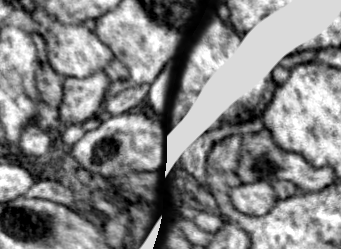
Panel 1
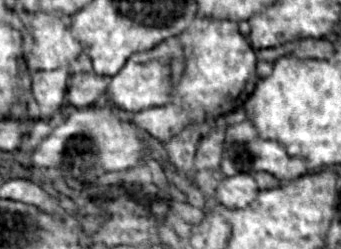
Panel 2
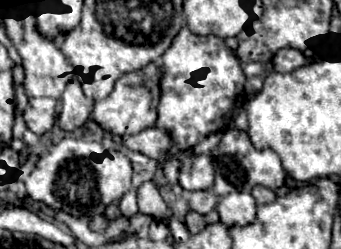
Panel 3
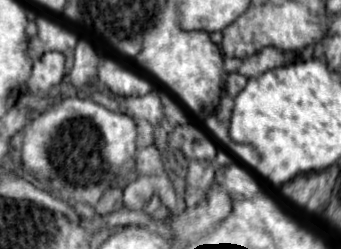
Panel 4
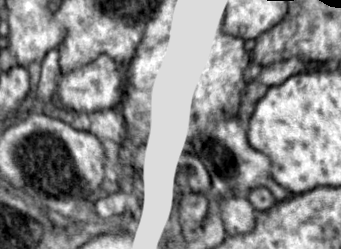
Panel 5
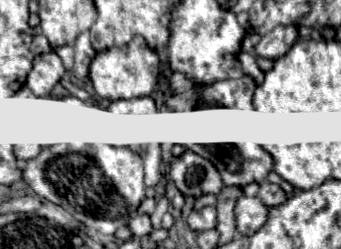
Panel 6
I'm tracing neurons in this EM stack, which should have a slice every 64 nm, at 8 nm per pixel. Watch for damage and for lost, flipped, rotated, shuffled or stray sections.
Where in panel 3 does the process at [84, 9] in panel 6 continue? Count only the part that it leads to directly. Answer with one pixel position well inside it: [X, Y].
[47, 71]

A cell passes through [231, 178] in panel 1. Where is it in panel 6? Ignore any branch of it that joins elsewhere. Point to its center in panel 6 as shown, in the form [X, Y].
[204, 220]

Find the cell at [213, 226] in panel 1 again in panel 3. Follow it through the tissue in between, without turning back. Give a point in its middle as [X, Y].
[180, 230]

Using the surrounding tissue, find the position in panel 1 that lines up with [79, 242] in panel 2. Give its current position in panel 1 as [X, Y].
[126, 247]

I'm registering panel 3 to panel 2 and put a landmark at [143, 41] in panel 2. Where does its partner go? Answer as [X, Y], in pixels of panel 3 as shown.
[130, 63]

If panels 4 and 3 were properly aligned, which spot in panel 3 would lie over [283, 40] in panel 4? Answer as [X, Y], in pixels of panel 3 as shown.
[298, 41]

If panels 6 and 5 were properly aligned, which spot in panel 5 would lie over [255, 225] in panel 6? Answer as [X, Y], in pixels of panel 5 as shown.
[244, 230]

